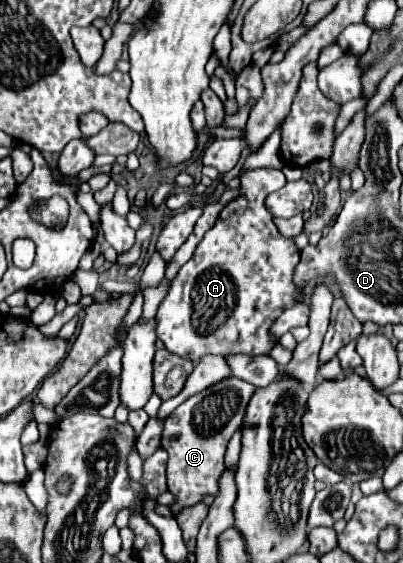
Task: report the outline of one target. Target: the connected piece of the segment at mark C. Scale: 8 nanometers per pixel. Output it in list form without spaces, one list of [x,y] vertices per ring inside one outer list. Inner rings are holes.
[[[231,375],[205,391],[189,397],[183,401],[163,423],[161,433],[161,447],[169,453],[167,463],[167,489],[175,497],[175,503],[169,505],[171,513],[177,515],[181,509],[197,505],[203,501],[205,495],[217,495],[219,491],[219,477],[225,471],[223,455],[227,449],[229,439],[239,429],[245,407],[253,395],[255,387],[239,377]],[[195,417],[197,425],[195,425]]]

